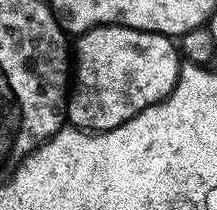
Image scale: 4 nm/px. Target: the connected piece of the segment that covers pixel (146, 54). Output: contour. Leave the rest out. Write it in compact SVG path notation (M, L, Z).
M101 26L79 33L74 44L74 83L68 97L66 120L71 127L108 132L142 110L164 100L182 71L178 48L167 36L119 26Z

